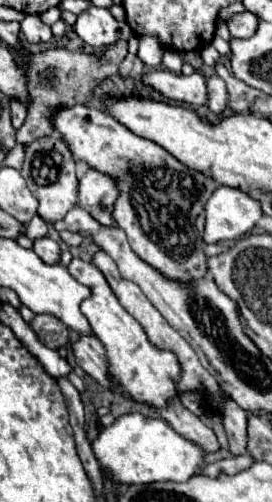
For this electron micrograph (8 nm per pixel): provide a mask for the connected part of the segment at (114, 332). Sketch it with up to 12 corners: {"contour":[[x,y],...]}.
{"contour":[[81,259],[69,273],[111,375],[139,403],[177,395],[177,359],[157,351],[103,273]]}

